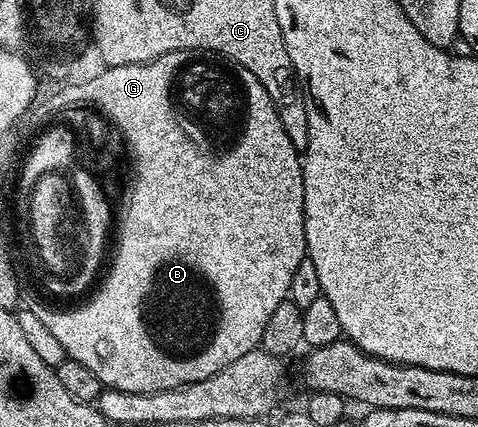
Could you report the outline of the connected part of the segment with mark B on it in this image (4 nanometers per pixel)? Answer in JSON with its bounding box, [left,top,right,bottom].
[34,108,306,393]

